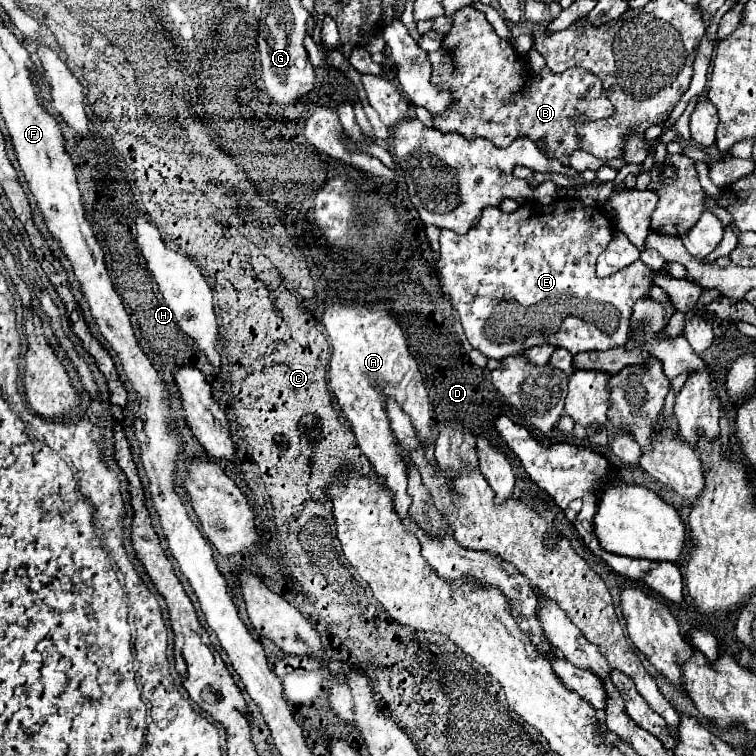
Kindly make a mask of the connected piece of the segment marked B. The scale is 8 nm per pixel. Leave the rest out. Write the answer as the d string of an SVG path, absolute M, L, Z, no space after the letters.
M465 7L453 15L453 27L443 37L441 49L429 53L429 63L433 69L431 83L453 95L445 115L431 115L433 127L441 133L459 133L465 139L483 137L495 147L507 147L513 139L529 137L543 141L545 155L567 167L571 153L581 149L575 117L593 121L613 115L601 79L581 67L563 73L551 73L543 67L541 75L535 77L527 57L517 53L507 39L497 37L485 13L475 7Z

